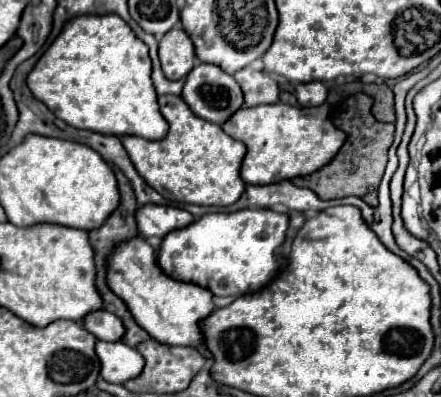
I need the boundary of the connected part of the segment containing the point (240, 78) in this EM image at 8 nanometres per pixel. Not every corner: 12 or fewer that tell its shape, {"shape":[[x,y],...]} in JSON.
{"shape":[[262,57],[234,77],[246,107],[278,103],[281,75],[268,73]]}

